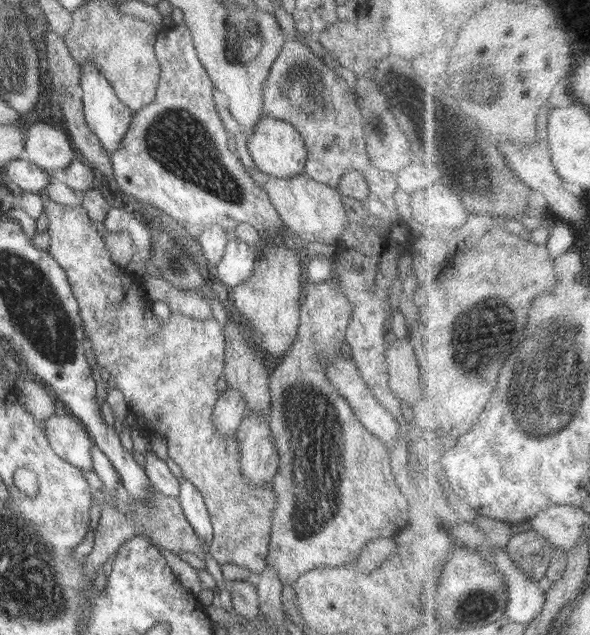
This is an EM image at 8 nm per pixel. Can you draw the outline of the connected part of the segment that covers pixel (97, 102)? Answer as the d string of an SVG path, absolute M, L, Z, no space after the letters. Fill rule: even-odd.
M85 63L80 72L81 101L84 107L84 117L93 135L100 139L101 145L107 149L107 152L114 153L121 147L121 141L125 133L130 129L133 110L123 104L115 95L113 86L105 79L105 76L93 63Z

